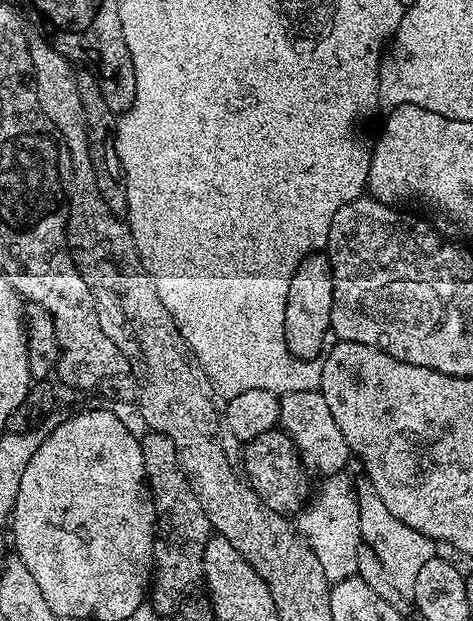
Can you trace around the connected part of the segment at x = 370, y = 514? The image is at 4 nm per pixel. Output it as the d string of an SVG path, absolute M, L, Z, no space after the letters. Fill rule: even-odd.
M357 478L355 484L360 538L386 565L386 571L395 588L411 597L414 593L414 581L418 581L418 573L422 565L426 565L426 561L430 561L437 554L437 544L430 537L418 533L418 529L410 529L410 525L398 521L398 517L394 517L394 513L390 513L390 509L382 505L382 497L378 497L368 478Z

